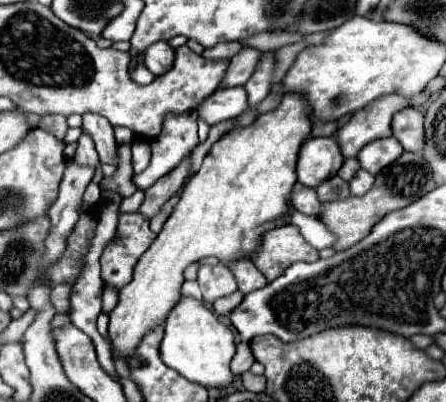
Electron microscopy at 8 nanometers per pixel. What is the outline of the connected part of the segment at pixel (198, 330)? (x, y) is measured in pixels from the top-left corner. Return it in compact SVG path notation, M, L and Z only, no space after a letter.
M181 296L165 320L165 338L161 342L163 362L191 382L199 382L203 386L225 386L233 380L229 368L233 354L233 332L223 326L217 316L207 306L203 306L201 300Z

